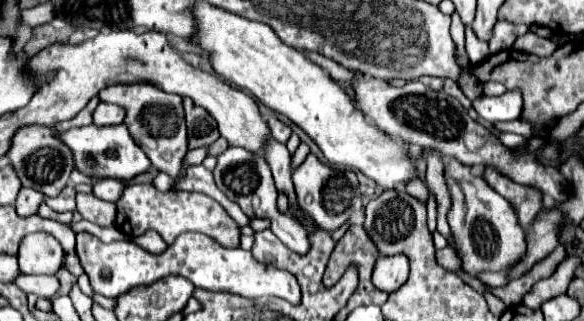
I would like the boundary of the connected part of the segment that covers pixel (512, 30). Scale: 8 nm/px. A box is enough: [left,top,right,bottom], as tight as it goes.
[489,20,529,54]

